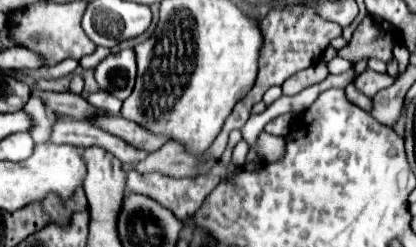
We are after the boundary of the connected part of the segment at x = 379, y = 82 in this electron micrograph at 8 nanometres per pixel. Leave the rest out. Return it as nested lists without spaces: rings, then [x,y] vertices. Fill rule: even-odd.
[[[364,70],[356,80],[354,80],[354,86],[366,94],[368,98],[372,98],[378,90],[390,86],[394,82],[394,76],[388,76],[388,74],[378,74],[378,72],[372,72],[372,70]]]

